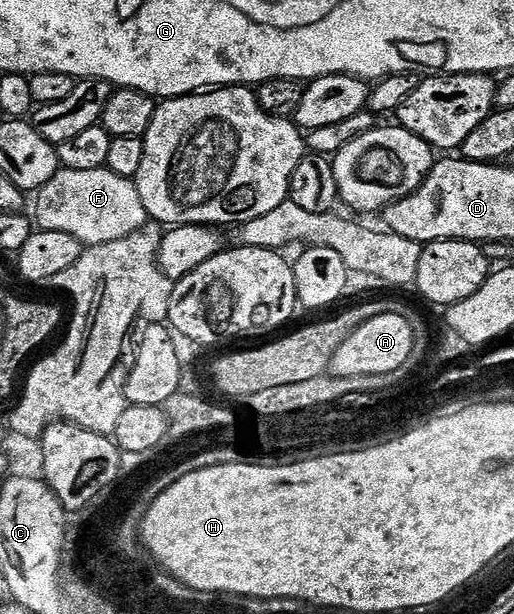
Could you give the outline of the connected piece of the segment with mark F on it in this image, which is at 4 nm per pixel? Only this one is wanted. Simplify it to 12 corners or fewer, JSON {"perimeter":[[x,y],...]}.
{"perimeter":[[59,168],[32,221],[83,247],[147,224],[129,177]]}

